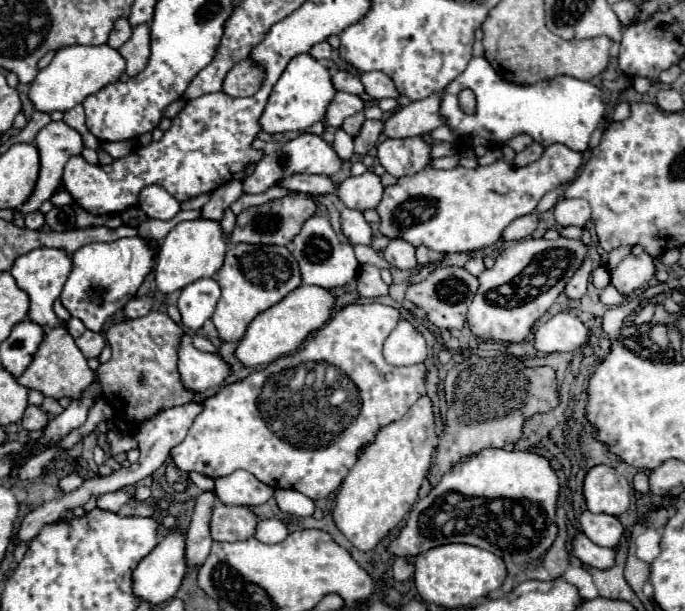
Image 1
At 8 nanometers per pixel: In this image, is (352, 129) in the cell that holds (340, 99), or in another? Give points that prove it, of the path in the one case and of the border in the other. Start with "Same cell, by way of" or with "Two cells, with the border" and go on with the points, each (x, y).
Two cells, with the border (341, 128), (342, 123), (348, 117), (350, 117), (350, 115), (354, 115), (354, 113), (364, 112)

